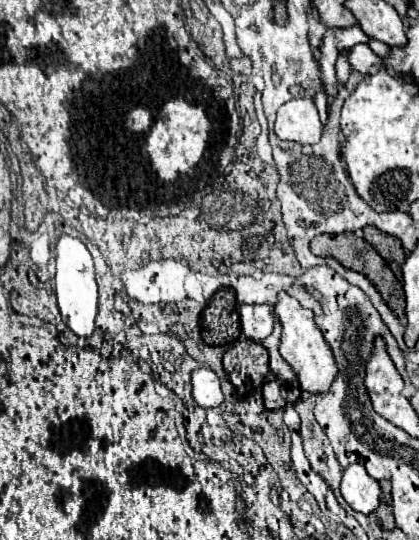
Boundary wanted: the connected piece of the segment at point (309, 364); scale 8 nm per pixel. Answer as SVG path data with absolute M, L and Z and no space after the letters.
M279 293L279 301L275 305L275 317L283 325L279 351L281 351L283 359L293 367L293 371L301 383L301 389L307 393L325 393L337 375L337 365L333 361L333 353L331 353L329 345L325 343L321 331L315 325L313 313L309 309L301 307L301 303L297 299L289 297L287 293Z

